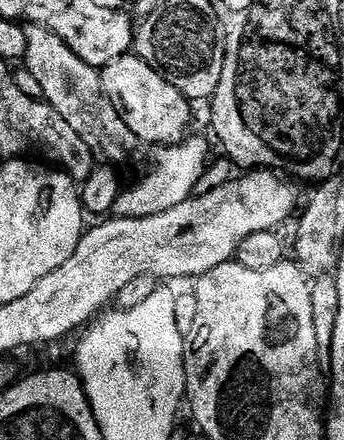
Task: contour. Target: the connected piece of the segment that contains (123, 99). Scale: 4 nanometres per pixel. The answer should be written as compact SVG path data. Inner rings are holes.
M128 53L102 68L103 91L125 121L132 136L143 143L170 145L183 142L191 123L192 104L169 81L165 81L138 54Z

